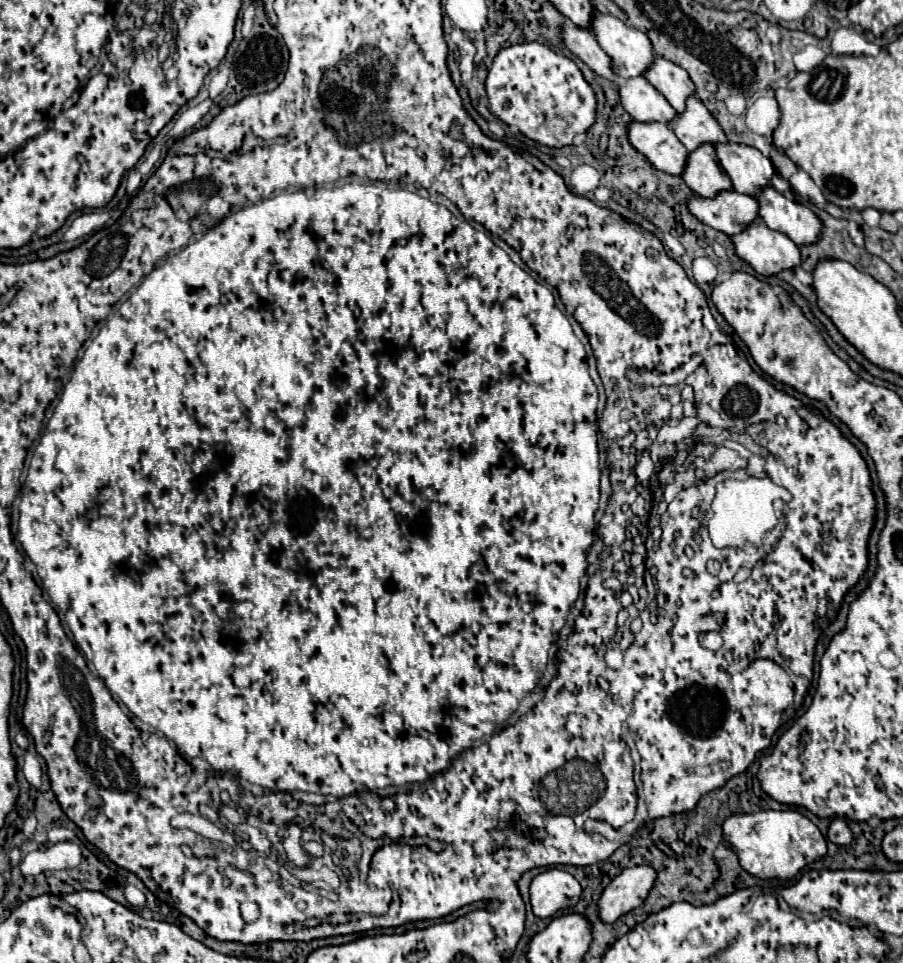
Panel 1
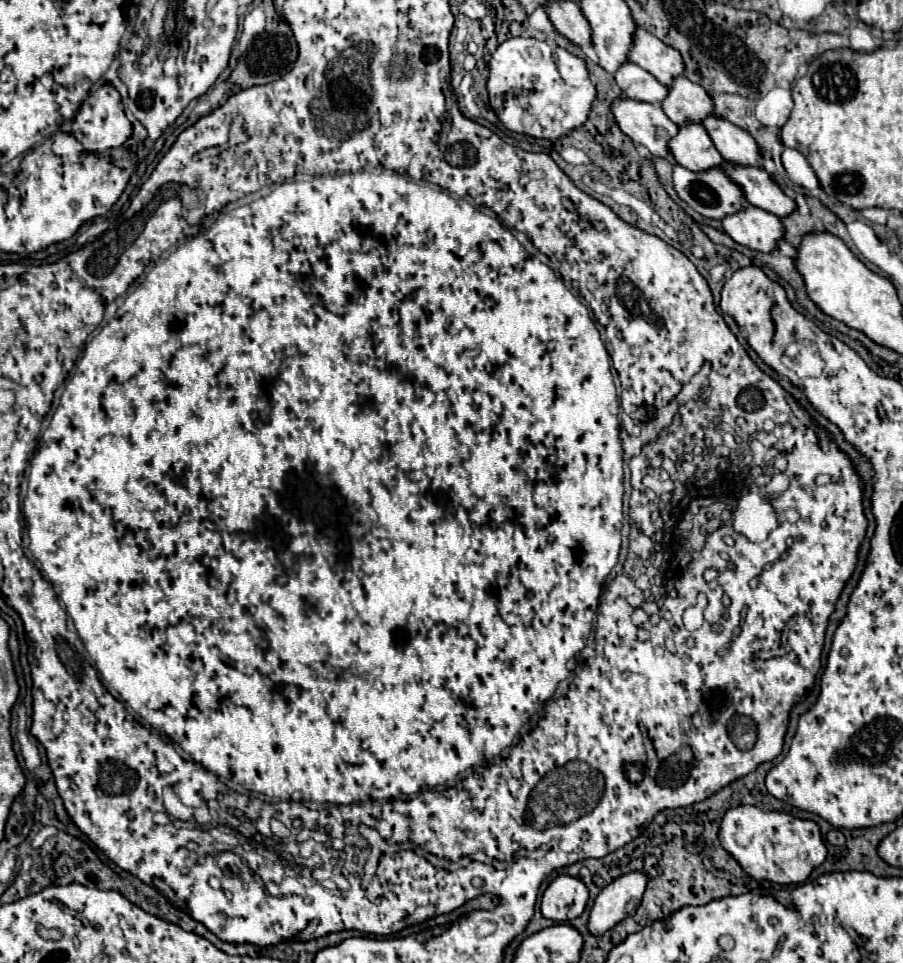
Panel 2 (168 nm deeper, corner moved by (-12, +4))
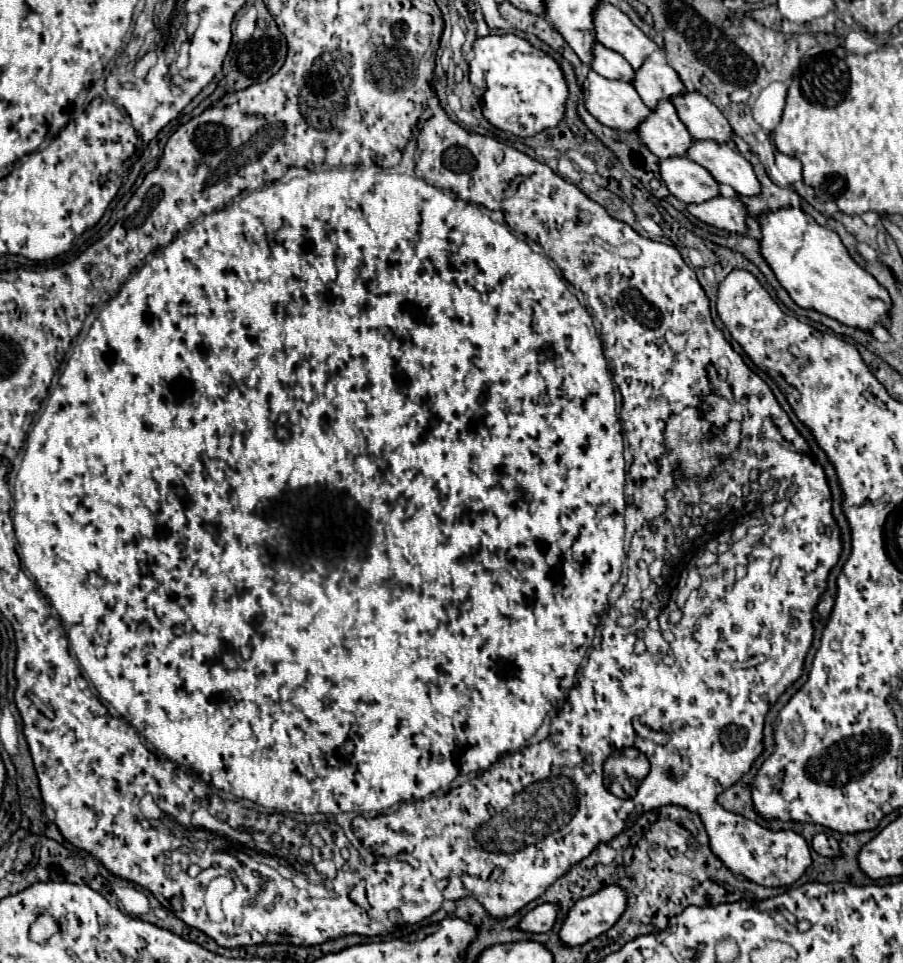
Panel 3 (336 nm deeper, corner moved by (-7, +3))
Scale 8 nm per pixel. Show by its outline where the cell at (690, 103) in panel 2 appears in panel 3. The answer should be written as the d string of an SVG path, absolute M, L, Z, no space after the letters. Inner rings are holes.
M647 57L643 65L635 69L631 85L649 109L653 109L659 99L669 99L669 93L681 93L681 89L685 89L677 73L667 63L651 57Z

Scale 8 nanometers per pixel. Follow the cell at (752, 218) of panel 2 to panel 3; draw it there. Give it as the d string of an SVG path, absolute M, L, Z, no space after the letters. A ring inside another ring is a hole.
M713 197L703 203L687 203L687 211L699 221L717 229L725 229L729 233L739 233L745 229L747 211L739 201L733 199Z

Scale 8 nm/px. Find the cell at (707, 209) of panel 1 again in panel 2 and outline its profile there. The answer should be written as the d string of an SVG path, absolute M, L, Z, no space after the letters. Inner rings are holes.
M676 164L676 166L674 166L674 188L676 188L678 196L680 196L692 210L696 210L698 214L702 214L702 216L706 216L706 218L714 218L714 220L722 220L722 218L726 218L726 216L730 216L730 214L740 212L740 210L744 208L744 202L746 202L742 188L740 188L736 182L732 182L732 180L730 180L722 170L718 170L718 168L698 174L698 172L690 172L690 170L686 170L686 168L682 168L682 166Z

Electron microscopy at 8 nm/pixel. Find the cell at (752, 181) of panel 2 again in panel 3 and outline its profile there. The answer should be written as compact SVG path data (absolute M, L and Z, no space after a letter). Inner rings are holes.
M693 139L691 147L687 149L687 157L705 167L717 183L727 183L741 195L753 195L757 189L761 189L749 161L733 151L727 143Z

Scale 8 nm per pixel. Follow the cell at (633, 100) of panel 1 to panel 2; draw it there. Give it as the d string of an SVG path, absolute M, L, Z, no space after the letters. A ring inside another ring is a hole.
M626 62L616 72L616 82L622 88L622 92L638 102L662 102L668 96L668 88L664 84L658 84L654 76L650 76L644 68L638 68L632 62Z

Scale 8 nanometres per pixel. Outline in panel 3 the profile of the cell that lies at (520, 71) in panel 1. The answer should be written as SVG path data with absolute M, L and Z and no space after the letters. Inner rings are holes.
M517 35L477 37L473 43L473 57L469 59L469 81L483 89L483 117L501 131L509 131L519 137L533 137L543 129L555 127L563 119L569 93L559 63Z

